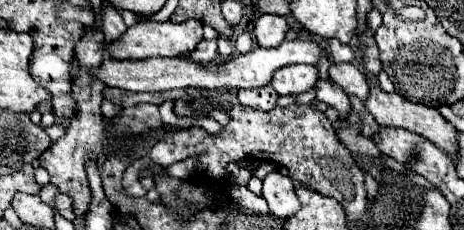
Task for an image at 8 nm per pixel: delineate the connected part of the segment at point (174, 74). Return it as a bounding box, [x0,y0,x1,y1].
[92,40,326,92]

